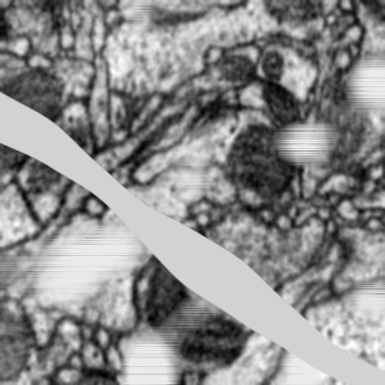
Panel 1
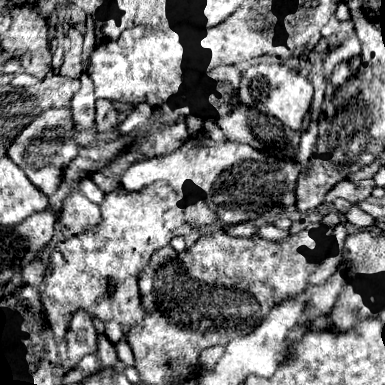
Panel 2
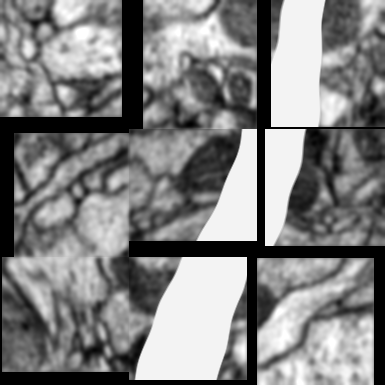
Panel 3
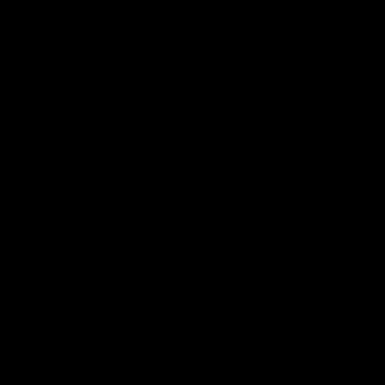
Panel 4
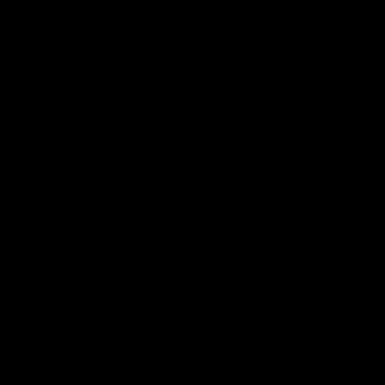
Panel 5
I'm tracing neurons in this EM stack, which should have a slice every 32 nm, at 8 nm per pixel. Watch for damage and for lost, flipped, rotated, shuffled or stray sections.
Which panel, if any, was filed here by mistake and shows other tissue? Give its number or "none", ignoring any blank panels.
none

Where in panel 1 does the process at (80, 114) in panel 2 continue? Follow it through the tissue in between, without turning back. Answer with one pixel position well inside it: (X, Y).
(98, 107)

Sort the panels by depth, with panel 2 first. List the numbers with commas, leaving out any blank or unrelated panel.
2, 1, 3

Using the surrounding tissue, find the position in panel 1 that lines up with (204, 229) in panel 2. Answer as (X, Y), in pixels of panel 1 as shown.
(229, 206)

